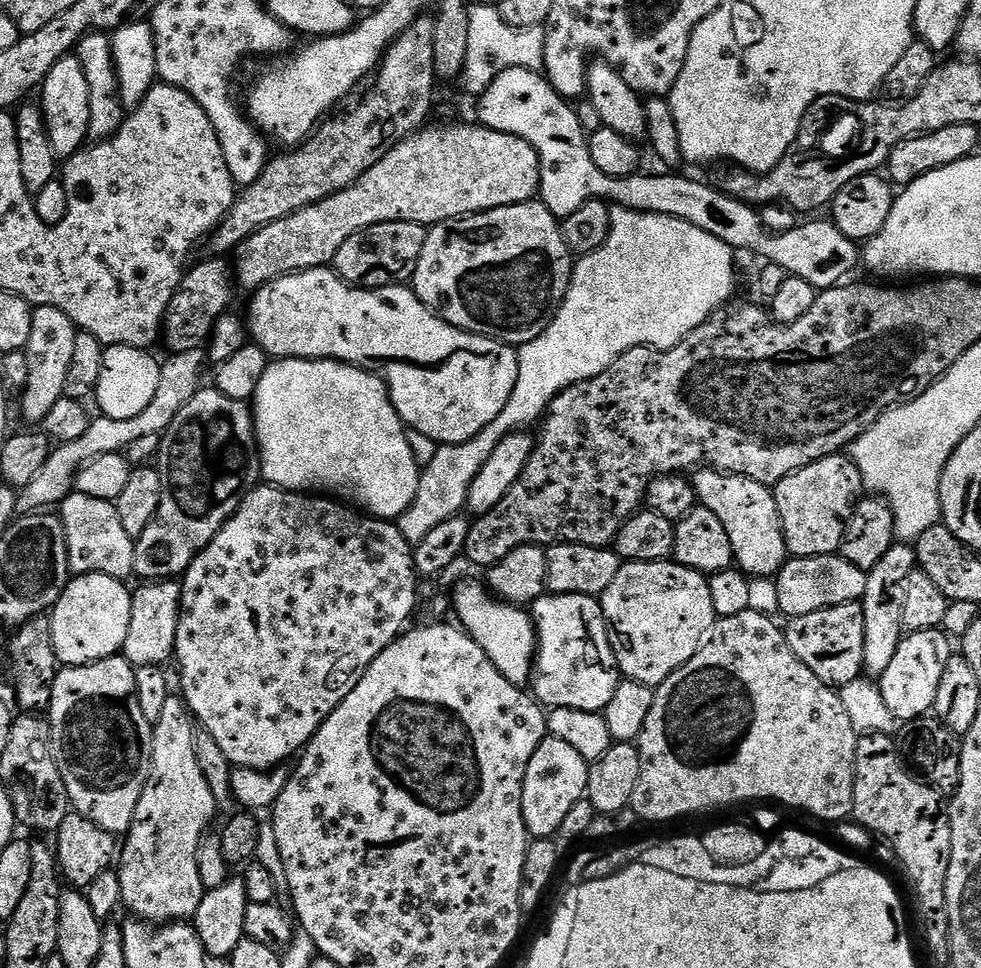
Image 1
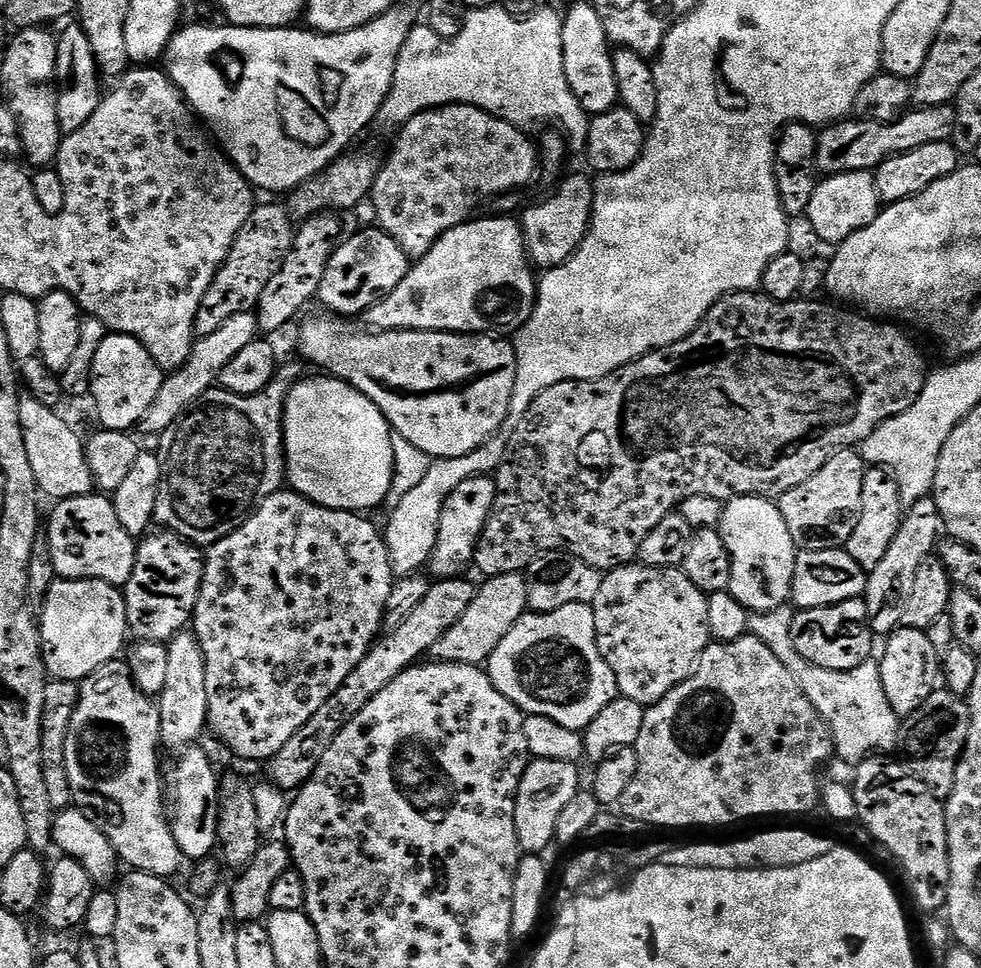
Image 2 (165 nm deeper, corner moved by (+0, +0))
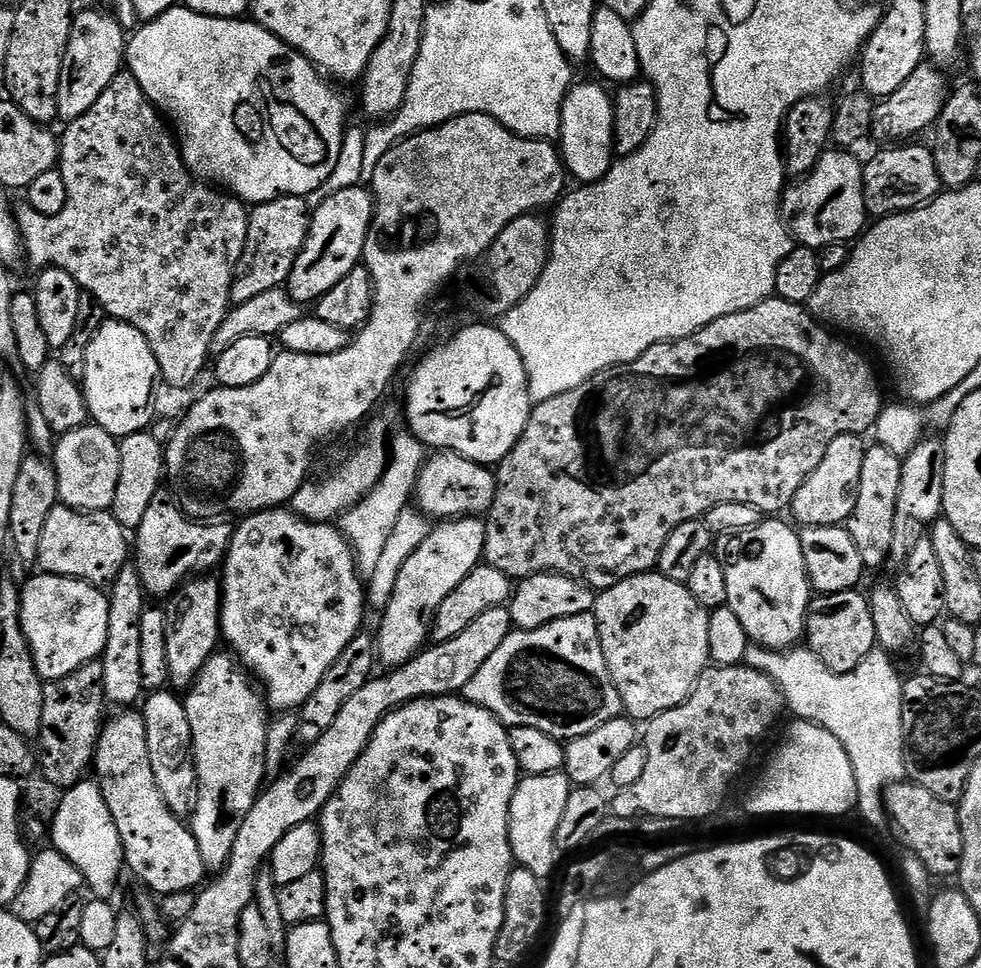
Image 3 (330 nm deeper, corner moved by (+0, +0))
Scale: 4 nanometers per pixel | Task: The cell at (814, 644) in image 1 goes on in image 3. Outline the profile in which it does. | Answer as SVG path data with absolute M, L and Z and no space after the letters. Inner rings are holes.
M849 590L847 592L830 592L820 594L813 599L808 606L808 616L804 620L804 635L807 647L821 662L829 672L846 674L852 672L868 655L877 651L876 635L874 634L874 614L870 614L867 595L860 590Z

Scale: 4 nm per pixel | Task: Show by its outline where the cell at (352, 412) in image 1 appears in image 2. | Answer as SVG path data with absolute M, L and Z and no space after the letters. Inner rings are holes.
M316 374L313 380L301 378L293 384L292 389L288 391L288 401L284 403L284 466L286 469L286 480L290 485L291 491L297 492L298 495L320 504L323 508L333 508L343 512L358 512L361 514L371 513L371 508L376 508L381 503L387 501L390 494L390 486L394 478L394 446L392 445L393 431L392 427L386 422L382 410L366 398L354 386L350 386L345 380L338 380L334 376L327 374Z

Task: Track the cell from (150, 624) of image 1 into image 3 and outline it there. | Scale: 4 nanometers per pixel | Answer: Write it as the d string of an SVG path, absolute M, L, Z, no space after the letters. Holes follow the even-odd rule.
M161 490L154 494L150 507L142 517L142 526L134 529L134 566L142 578L142 586L149 597L161 596L167 598L184 583L185 580L197 574L208 574L212 567L219 565L224 560L228 547L231 544L233 525L228 522L197 522L184 513L173 493Z

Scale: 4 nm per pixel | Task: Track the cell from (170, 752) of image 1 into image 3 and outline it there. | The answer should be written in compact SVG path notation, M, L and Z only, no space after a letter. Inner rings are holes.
M275 508L263 509L257 513L247 515L240 526L235 527L232 534L231 544L228 552L222 562L222 568L225 568L222 574L222 614L220 616L220 584L215 580L215 575L204 574L199 578L189 578L167 597L166 603L163 605L164 617L166 618L166 666L168 667L168 682L173 689L187 690L192 687L196 680L196 675L202 670L202 666L206 666L206 662L211 656L217 655L216 648L216 627L219 626L227 644L235 657L248 669L254 676L255 674L264 682L263 691L266 693L266 703L269 709L275 710L277 713L287 712L289 710L299 709L300 705L305 704L307 700L314 694L314 690L318 690L318 682L322 682L322 678L326 678L326 670L330 670L330 666L334 666L334 662L338 659L338 654L342 654L342 650L346 650L346 646L350 646L350 642L355 636L359 636L364 624L364 608L366 609L366 584L360 574L360 569L356 566L356 558L352 551L352 545L348 543L347 536L340 531L339 527L332 522L309 521L302 519L291 509Z

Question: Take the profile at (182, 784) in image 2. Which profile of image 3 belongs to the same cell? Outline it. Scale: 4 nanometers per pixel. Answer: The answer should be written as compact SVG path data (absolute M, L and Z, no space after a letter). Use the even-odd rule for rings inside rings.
M152 690L143 697L143 704L146 750L158 790L162 790L162 798L174 815L181 818L191 817L196 805L196 763L192 760L192 731L190 718L186 718L184 701L175 691Z

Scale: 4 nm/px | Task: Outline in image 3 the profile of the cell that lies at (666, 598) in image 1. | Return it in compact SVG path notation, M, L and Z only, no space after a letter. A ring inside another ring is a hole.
M659 571L643 572L637 576L626 578L622 582L618 582L618 586L610 586L603 589L596 597L594 615L596 625L598 626L598 638L602 642L602 654L606 658L606 666L610 670L610 678L620 695L620 707L633 721L647 722L654 719L658 714L662 714L666 710L674 710L674 706L686 702L686 698L690 698L690 694L694 690L694 686L698 682L700 675L710 667L709 609L704 608L702 602L698 602L698 598L694 598L694 594L690 594L687 584L674 582L670 578L660 575Z

